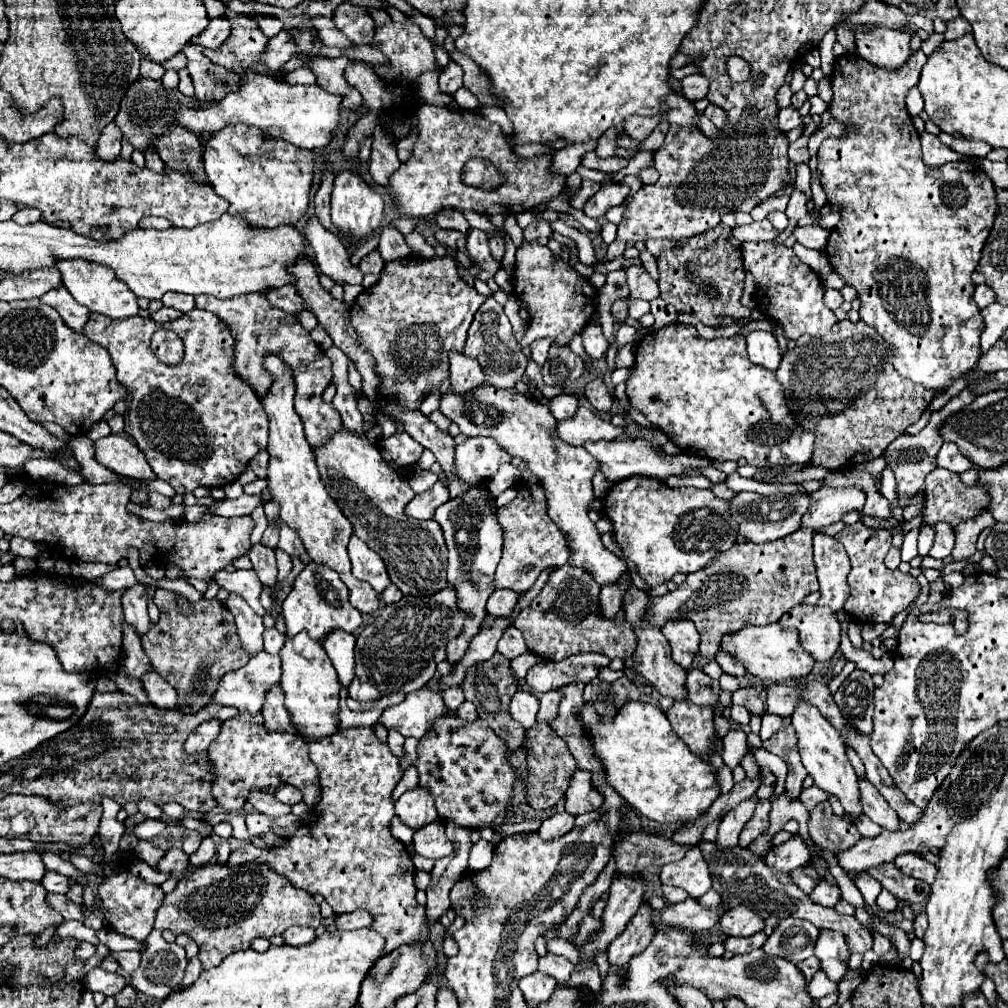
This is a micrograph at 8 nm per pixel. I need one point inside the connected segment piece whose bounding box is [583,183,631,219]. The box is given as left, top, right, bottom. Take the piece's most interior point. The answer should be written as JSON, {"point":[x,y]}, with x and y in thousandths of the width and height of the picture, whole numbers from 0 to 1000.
{"point":[609,192]}

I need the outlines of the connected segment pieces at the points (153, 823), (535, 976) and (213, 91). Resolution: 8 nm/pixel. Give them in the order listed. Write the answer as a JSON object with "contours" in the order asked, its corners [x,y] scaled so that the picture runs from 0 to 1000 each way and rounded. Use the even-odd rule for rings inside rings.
{"contours":[[[[146,813],[142,816],[138,816],[132,826],[138,830],[138,832],[150,832],[150,830],[156,830],[160,826],[160,822],[164,822],[166,816],[164,814],[158,814],[158,813]]],[[[535,963],[523,967],[523,969],[519,969],[515,973],[515,981],[519,983],[523,995],[535,995],[535,993],[539,995],[539,991],[547,989],[547,985],[551,983],[551,979],[553,979],[551,969],[535,965]]],[[[186,43],[182,53],[188,59],[186,70],[191,78],[193,96],[197,100],[219,100],[229,90],[237,90],[237,82],[239,82],[237,74],[229,74],[229,70],[223,70],[221,66],[211,64],[201,55],[201,47],[193,47],[191,43]]]]}

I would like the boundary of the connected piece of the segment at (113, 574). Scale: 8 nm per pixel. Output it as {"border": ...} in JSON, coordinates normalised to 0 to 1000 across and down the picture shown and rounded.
{"border":[[[116,563],[98,574],[102,576],[104,584],[126,584],[134,580],[134,568],[130,563]]]}

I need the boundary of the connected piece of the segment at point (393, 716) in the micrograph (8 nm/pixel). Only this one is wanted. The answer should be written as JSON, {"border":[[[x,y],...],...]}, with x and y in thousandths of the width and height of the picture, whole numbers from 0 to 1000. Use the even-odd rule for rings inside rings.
{"border":[[[420,682],[416,686],[408,686],[400,697],[382,703],[378,715],[384,723],[390,721],[400,731],[418,733],[439,709],[451,709],[451,705],[439,697],[439,689],[436,686]]]}

